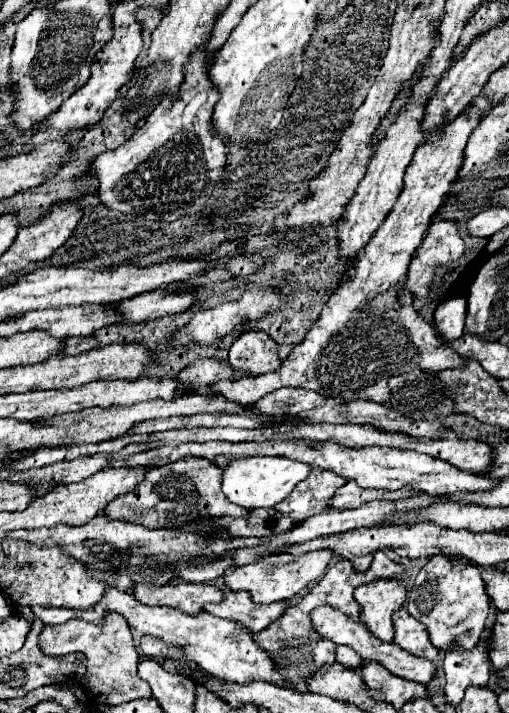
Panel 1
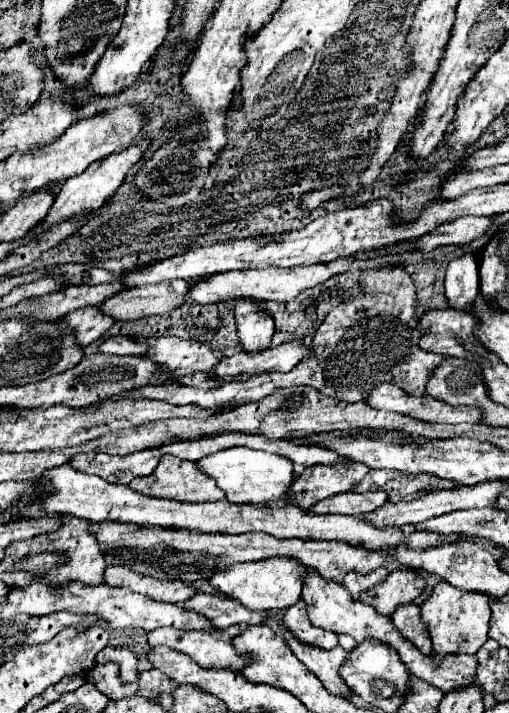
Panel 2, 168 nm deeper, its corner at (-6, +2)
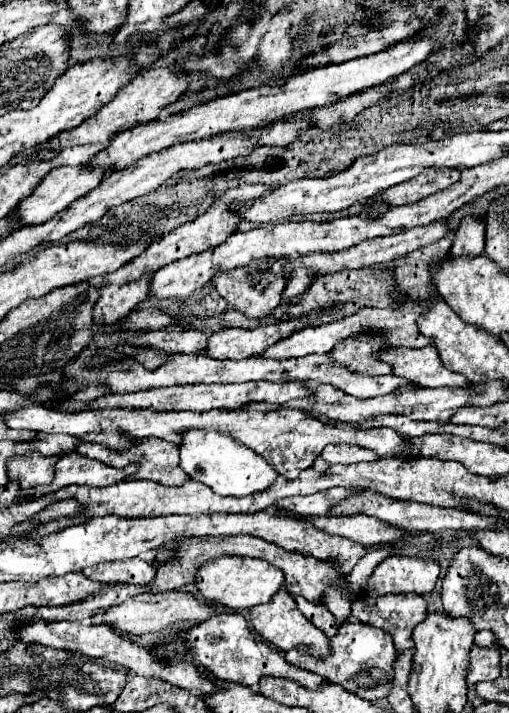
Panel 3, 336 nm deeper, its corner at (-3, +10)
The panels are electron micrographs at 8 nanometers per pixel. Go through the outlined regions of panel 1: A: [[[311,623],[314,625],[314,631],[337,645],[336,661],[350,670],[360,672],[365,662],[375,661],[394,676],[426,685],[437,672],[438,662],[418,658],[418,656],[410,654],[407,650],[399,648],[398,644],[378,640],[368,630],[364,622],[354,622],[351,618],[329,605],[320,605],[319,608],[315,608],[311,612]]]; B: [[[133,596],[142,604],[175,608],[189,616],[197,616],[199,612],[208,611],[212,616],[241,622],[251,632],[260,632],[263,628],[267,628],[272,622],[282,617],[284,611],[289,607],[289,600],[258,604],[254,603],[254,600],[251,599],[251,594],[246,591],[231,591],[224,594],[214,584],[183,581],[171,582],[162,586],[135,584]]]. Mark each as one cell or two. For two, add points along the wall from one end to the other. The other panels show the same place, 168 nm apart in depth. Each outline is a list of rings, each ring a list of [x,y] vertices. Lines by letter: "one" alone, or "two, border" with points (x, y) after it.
A: two, border (337, 645), (348, 645), (365, 661)
B: two, border (224, 594), (220, 600), (207, 603), (204, 606), (205, 610)

